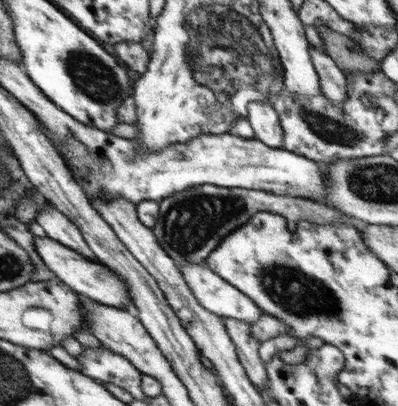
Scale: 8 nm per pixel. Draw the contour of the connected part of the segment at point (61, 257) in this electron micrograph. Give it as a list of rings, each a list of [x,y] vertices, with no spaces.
[[[37,236],[34,238],[34,244],[41,258],[45,258],[45,264],[49,266],[61,281],[65,281],[73,290],[76,290],[86,298],[98,301],[109,306],[115,306],[120,309],[128,310],[135,305],[133,293],[129,289],[129,283],[111,268],[101,261],[93,261],[77,252],[77,249],[69,248],[69,245],[63,244],[54,238]]]

